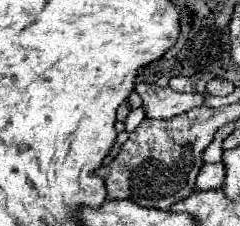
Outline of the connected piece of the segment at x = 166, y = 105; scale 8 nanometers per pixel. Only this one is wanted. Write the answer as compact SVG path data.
M136 84L136 92L142 96L142 108L144 108L144 114L148 118L170 118L170 116L182 114L190 108L204 104L202 94L180 94L180 92L174 92L170 88L158 88L156 84Z

